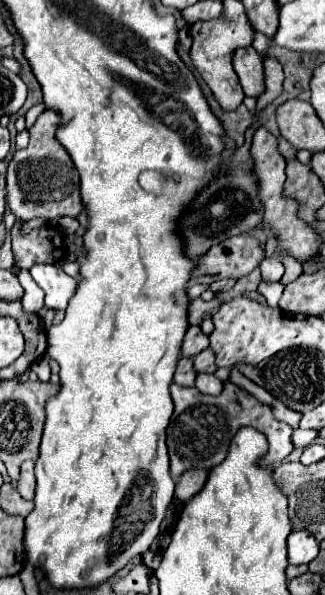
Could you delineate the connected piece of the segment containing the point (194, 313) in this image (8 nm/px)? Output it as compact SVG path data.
M200 298L190 300L190 304L188 304L188 322L190 324L192 322L200 324L204 318L210 318L218 310L218 306L220 306L218 300L210 300L210 302L202 302Z

